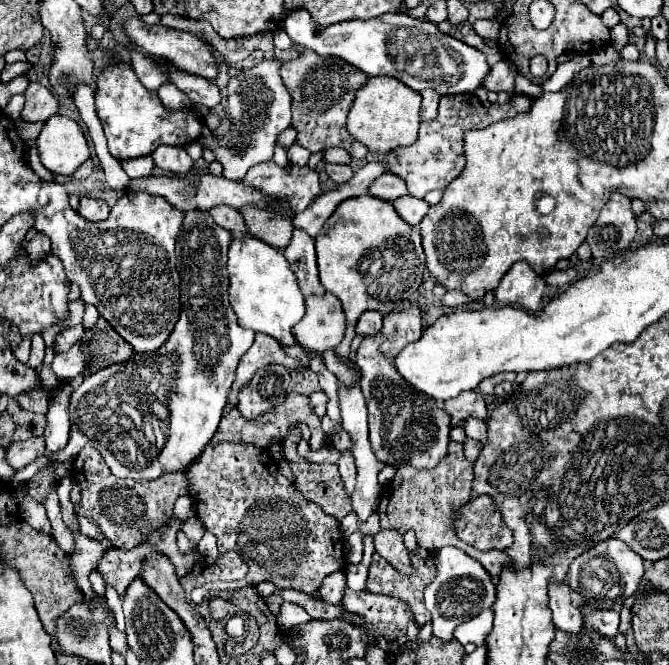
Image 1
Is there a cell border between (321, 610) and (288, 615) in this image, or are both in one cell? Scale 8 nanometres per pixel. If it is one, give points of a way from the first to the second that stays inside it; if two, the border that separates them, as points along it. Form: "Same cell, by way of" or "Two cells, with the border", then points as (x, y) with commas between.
Two cells, with the border (285, 601), (298, 604), (299, 606), (301, 606), (301, 608), (304, 608), (307, 611), (307, 614), (309, 614), (309, 616), (311, 616), (312, 619)

